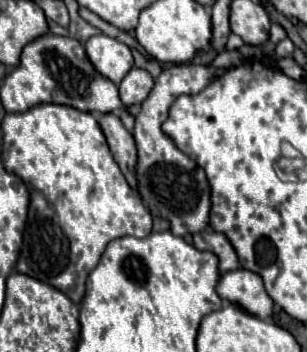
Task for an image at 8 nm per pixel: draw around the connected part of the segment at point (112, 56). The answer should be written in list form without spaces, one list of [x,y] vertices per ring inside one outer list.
[[[94,35],[86,41],[86,55],[96,67],[98,73],[112,79],[116,85],[124,79],[124,75],[134,67],[134,57],[128,45],[108,35]]]

